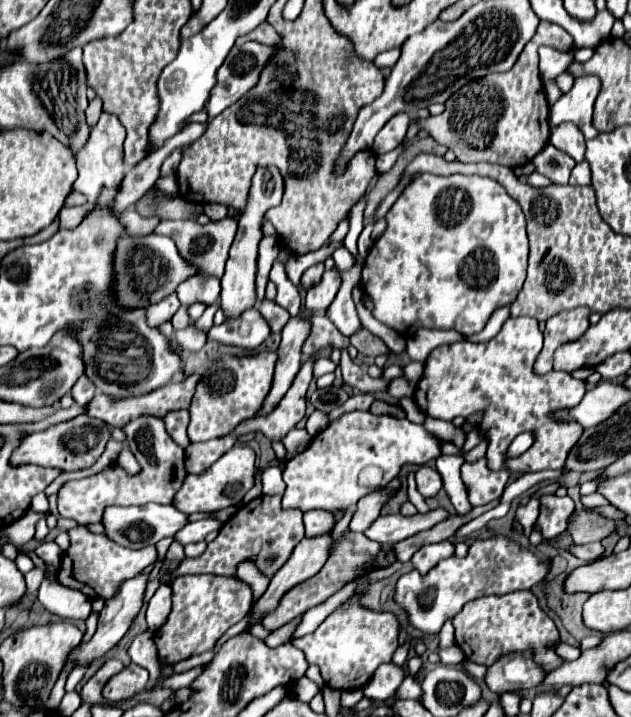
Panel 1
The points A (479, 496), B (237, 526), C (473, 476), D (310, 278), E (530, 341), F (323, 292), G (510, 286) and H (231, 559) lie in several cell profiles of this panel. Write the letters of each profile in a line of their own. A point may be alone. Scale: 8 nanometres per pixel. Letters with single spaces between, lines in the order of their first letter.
A C
B H
D
E
F
G

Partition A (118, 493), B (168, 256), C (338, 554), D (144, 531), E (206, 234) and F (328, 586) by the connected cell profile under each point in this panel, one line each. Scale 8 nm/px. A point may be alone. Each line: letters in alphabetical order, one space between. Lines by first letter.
A
B
C F
D
E

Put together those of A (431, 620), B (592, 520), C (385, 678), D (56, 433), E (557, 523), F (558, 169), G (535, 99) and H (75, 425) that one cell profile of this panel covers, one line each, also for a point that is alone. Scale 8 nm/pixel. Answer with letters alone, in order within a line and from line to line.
A
B
C
D H
E
F
G

